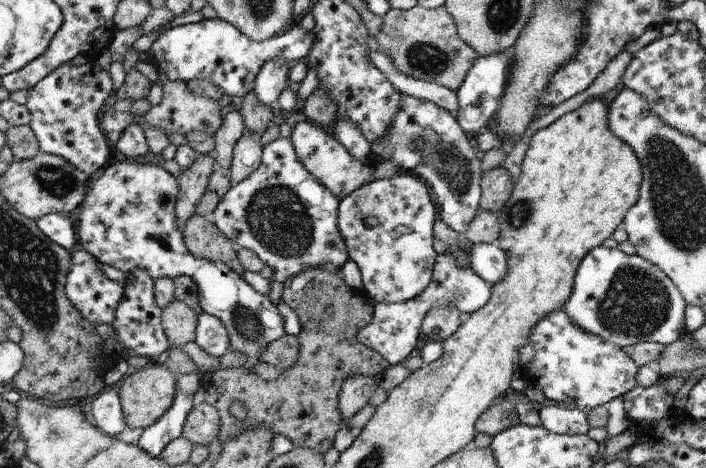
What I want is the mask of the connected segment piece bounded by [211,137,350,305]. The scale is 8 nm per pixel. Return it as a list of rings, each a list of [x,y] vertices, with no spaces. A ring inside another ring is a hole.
[[[279,137],[277,140],[262,149],[260,166],[251,174],[251,176],[246,180],[239,182],[237,185],[231,185],[231,187],[225,192],[224,196],[220,199],[220,202],[217,204],[216,210],[214,210],[211,219],[214,224],[216,224],[217,227],[234,242],[237,248],[252,250],[252,252],[255,252],[260,257],[260,260],[265,266],[273,268],[273,278],[270,280],[270,290],[268,291],[267,296],[275,305],[279,305],[280,303],[284,303],[284,300],[282,300],[283,285],[288,280],[298,276],[302,271],[308,271],[310,269],[315,269],[316,267],[333,267],[333,269],[339,271],[349,262],[349,249],[345,244],[345,239],[341,235],[339,228],[337,216],[338,210],[340,210],[340,201],[338,200],[338,197],[334,196],[333,193],[321,183],[321,181],[317,181],[314,176],[310,174],[309,169],[302,164],[300,157],[297,155],[297,151],[293,147],[293,141],[291,141],[289,137]]]

